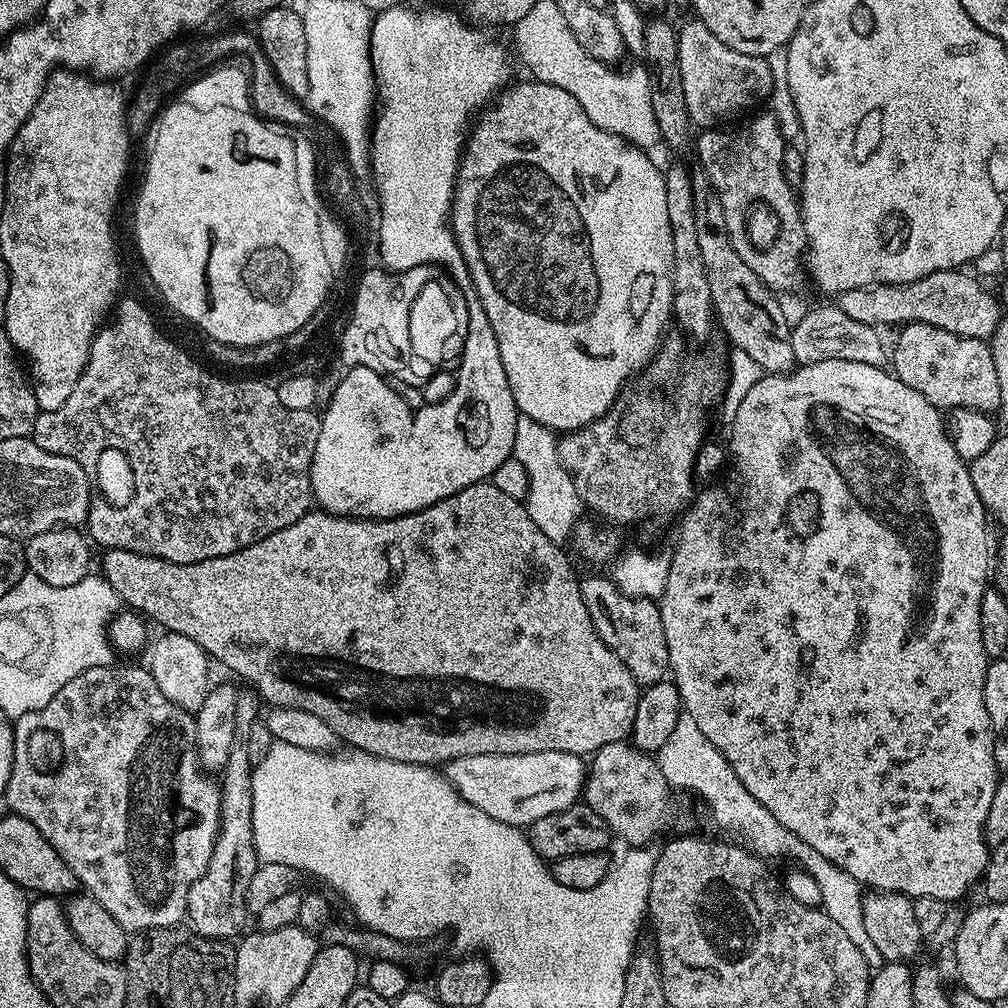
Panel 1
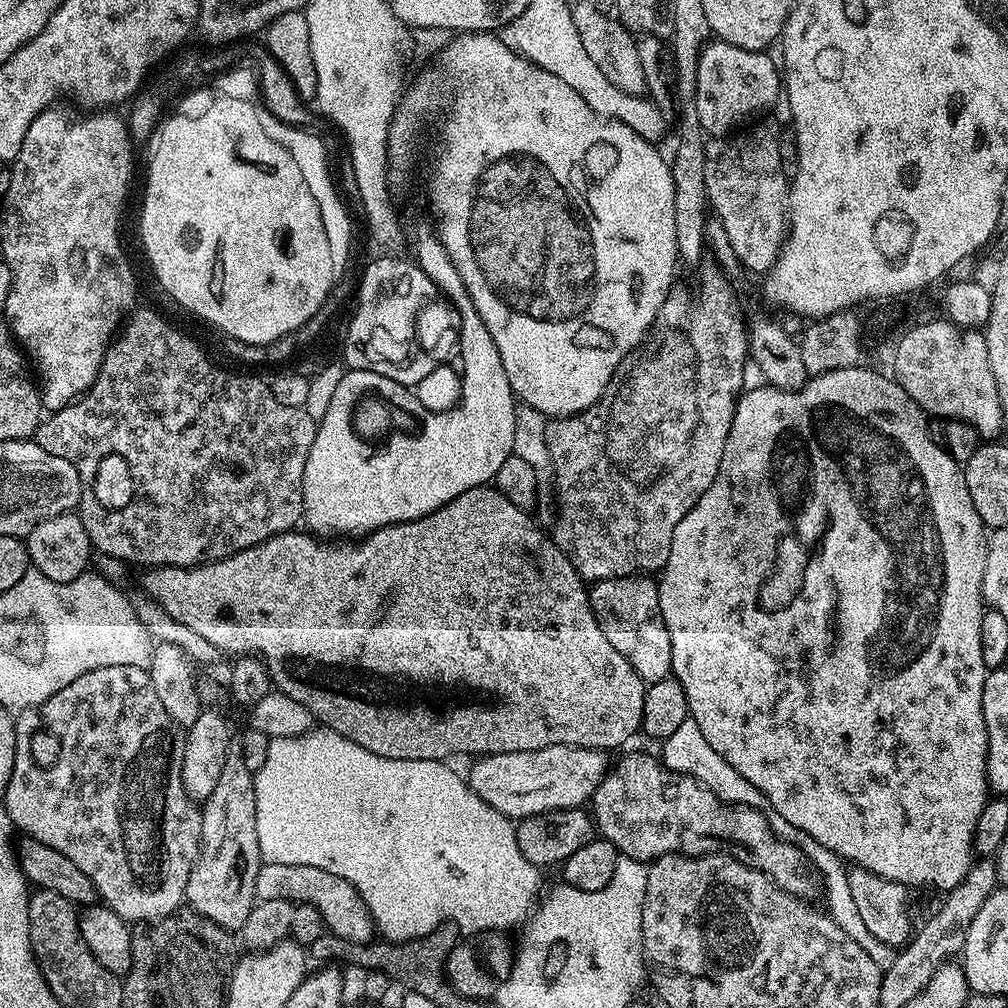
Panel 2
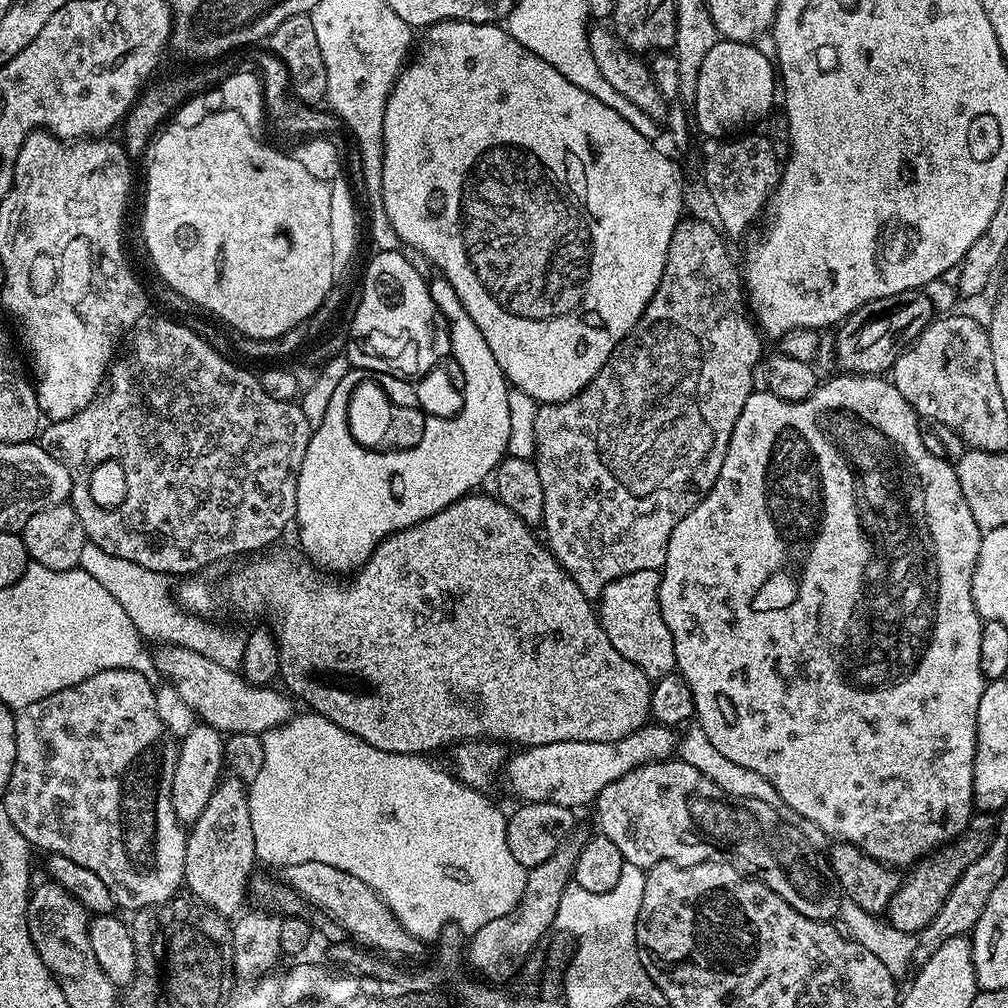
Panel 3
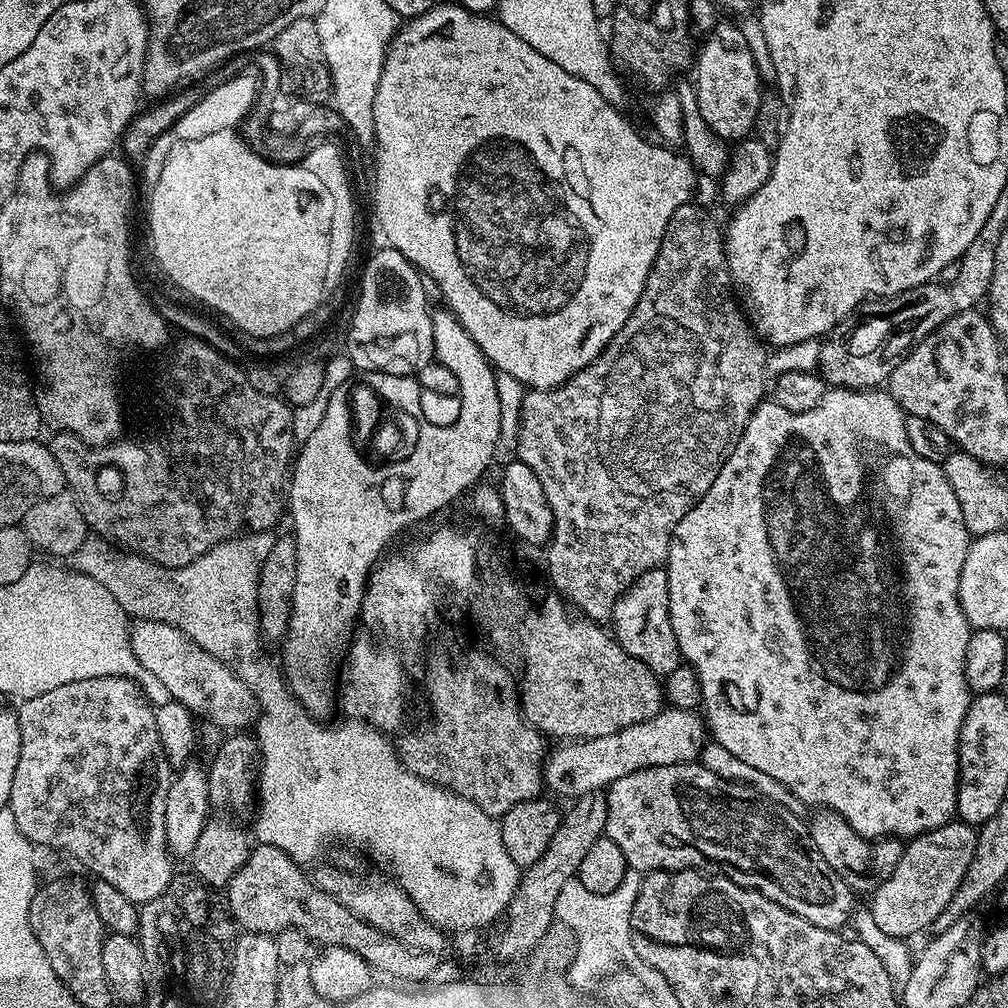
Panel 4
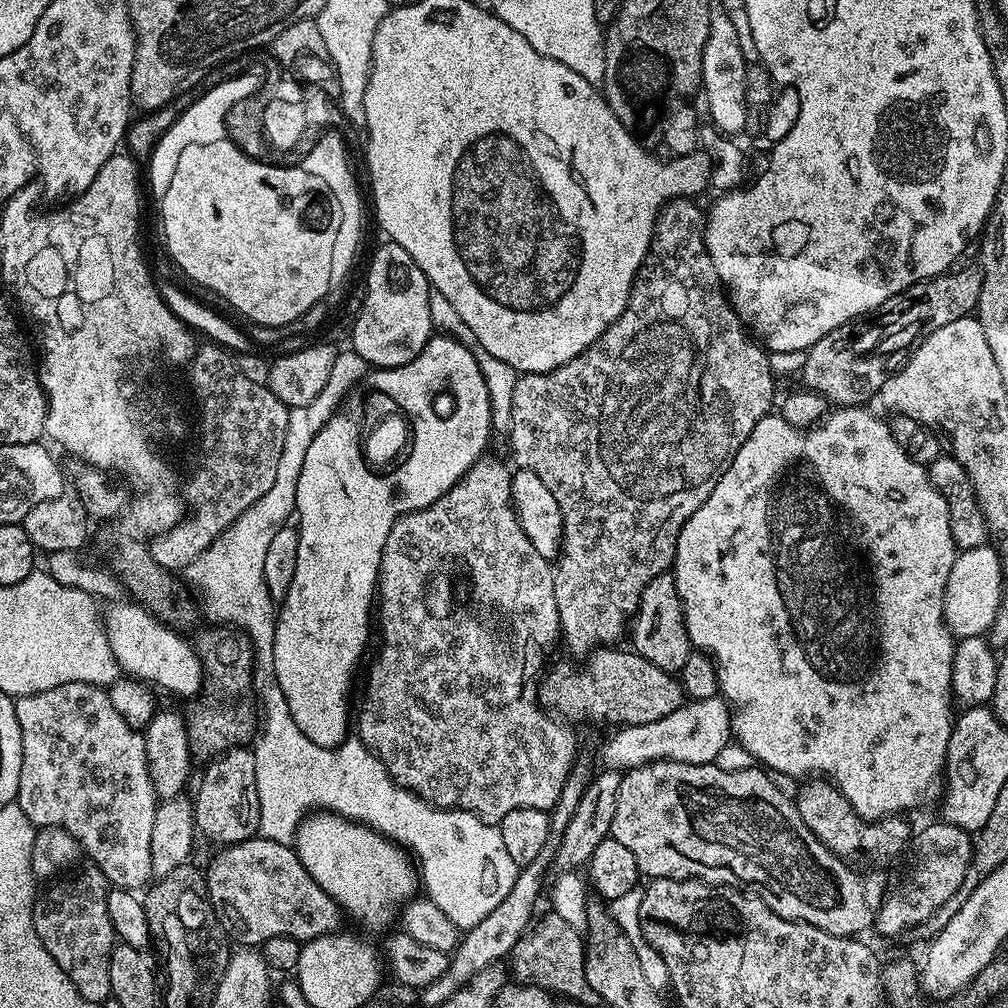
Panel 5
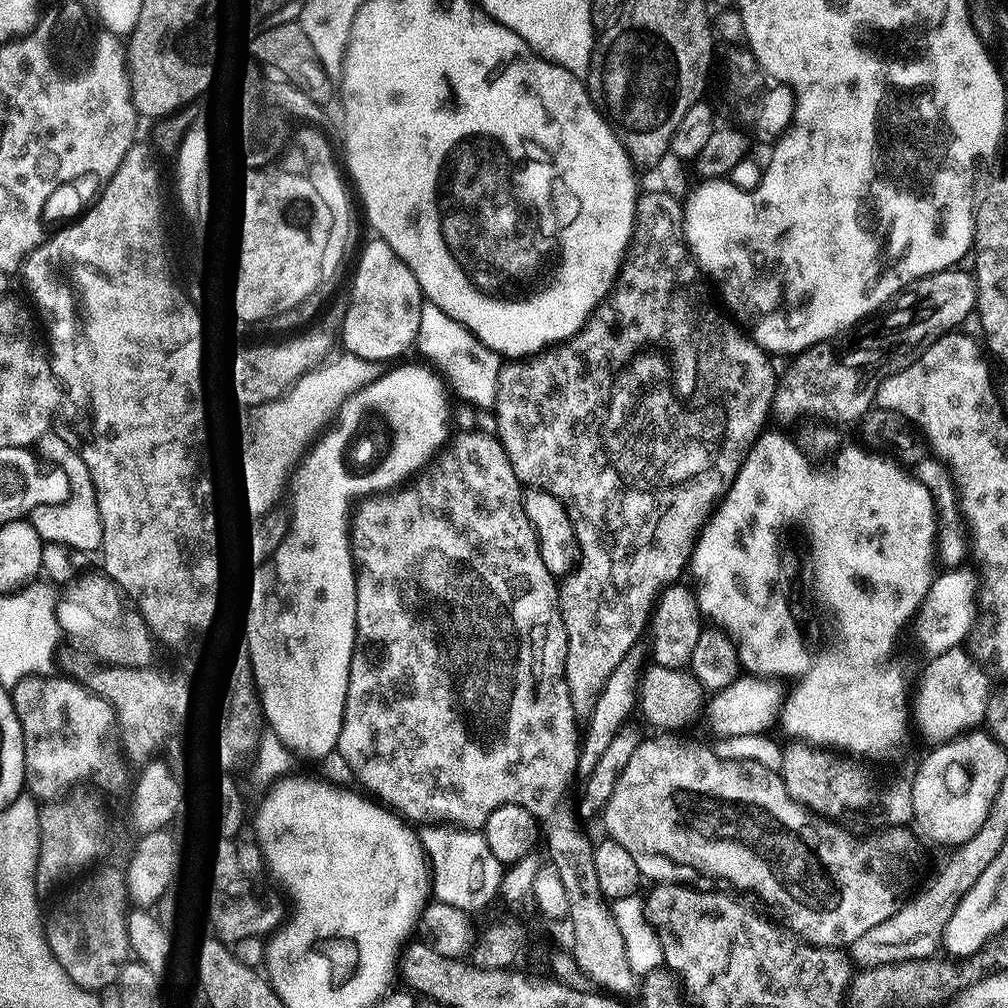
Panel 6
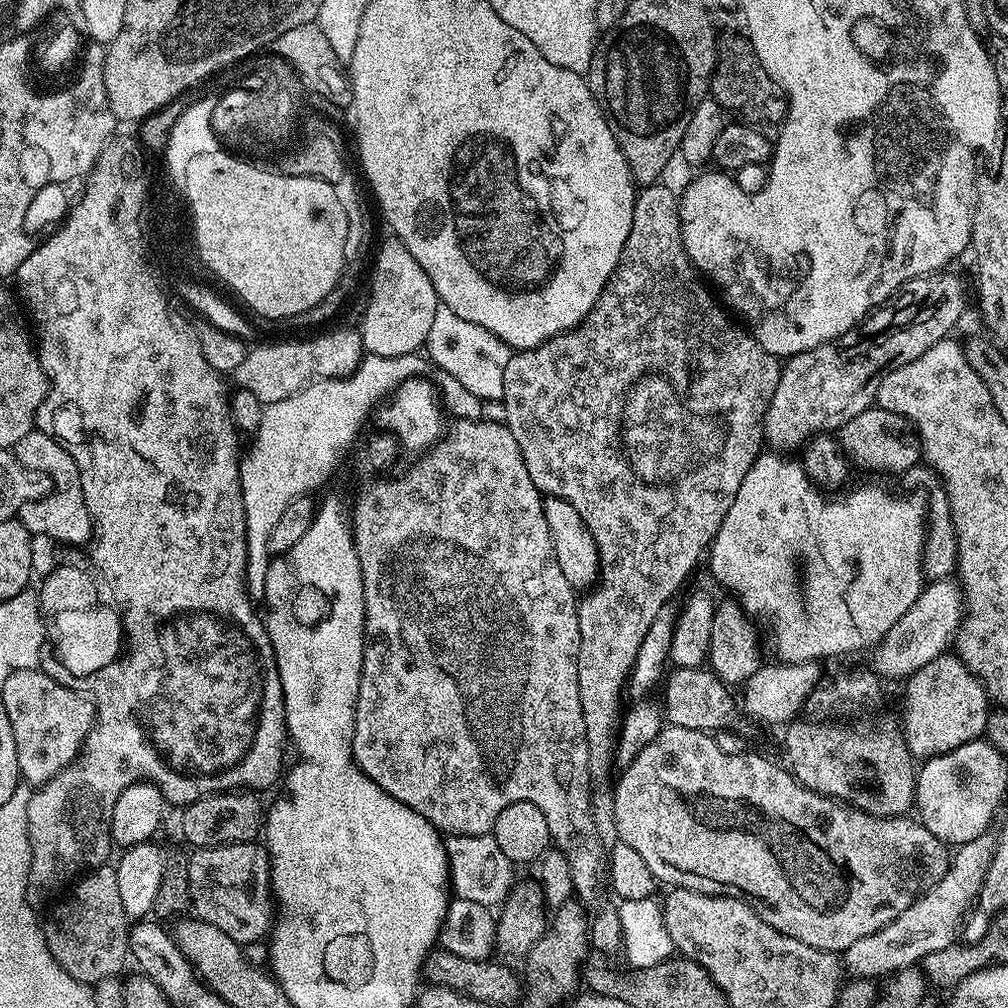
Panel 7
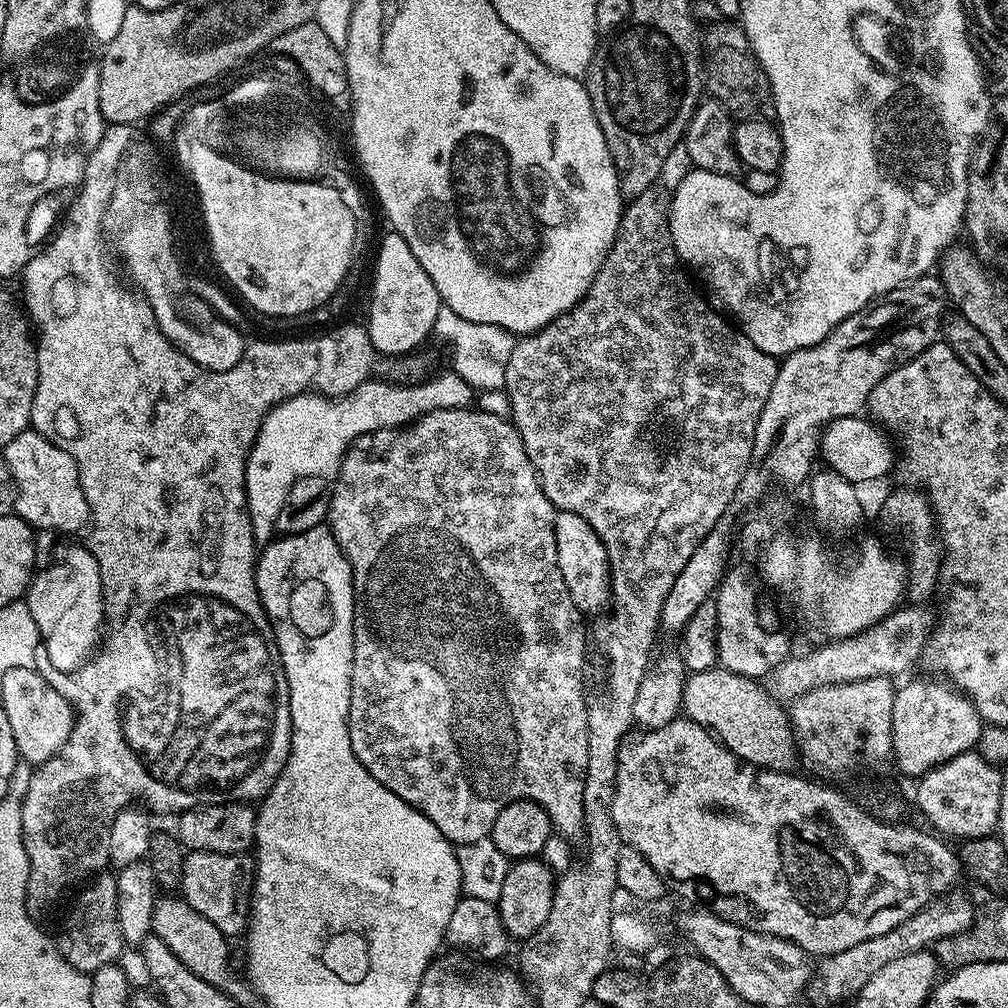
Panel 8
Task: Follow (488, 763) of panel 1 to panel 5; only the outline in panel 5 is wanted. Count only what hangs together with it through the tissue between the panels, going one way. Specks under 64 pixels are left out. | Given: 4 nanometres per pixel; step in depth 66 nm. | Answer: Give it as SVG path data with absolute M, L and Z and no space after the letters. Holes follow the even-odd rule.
M715 695L709 699L687 701L678 710L666 714L666 718L658 718L658 722L620 726L613 732L616 733L600 752L605 769L623 774L630 768L652 764L655 760L706 765L715 763L718 754L731 743L731 711L724 698Z

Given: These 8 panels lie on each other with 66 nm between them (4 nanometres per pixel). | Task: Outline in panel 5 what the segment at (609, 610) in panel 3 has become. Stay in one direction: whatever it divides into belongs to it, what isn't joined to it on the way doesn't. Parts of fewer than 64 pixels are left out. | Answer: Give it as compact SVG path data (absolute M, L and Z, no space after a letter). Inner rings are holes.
M671 571L658 574L658 578L651 580L646 590L642 590L640 605L630 624L631 636L631 647L634 651L642 658L654 662L654 666L673 674L681 672L693 655L694 649L688 641L684 625L684 611L676 589L676 578Z

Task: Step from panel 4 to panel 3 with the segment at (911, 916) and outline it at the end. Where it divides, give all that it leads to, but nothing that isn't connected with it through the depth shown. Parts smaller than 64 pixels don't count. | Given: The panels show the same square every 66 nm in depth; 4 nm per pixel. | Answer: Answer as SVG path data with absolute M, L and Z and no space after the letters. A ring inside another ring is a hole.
M977 813L968 823L967 830L956 836L951 843L937 849L914 864L901 881L900 888L888 903L887 923L903 933L918 934L937 916L942 903L949 896L954 884L965 872L967 866L976 862L989 848L995 836L995 817L991 813Z

